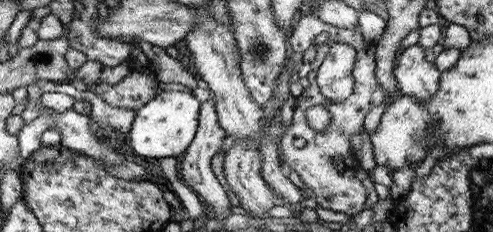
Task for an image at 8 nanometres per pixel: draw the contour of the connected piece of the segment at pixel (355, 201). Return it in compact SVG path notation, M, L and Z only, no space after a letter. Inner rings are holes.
M327 23L323 30L329 33L330 41L317 45L316 57L305 70L310 86L303 89L297 97L293 121L286 130L278 149L286 169L297 171L303 183L313 192L314 200L318 206L329 208L329 210L337 210L337 212L345 212L347 215L353 214L354 216L364 210L363 206L365 206L368 193L359 178L344 178L343 172L347 172L352 168L355 170L355 167L359 165L356 162L353 166L347 168L347 164L345 164L345 160L353 162L353 159L355 159L349 141L353 135L357 135L365 127L365 116L369 114L369 110L373 110L375 106L379 106L383 102L384 90L376 79L375 41L363 38L358 26L355 28L337 28ZM339 42L352 46L356 52L355 66L352 72L354 89L349 98L346 98L343 102L334 103L318 95L316 73L319 65L327 56L330 45ZM315 105L323 105L332 116L331 125L321 133L313 131L313 128L307 125L305 118L306 110Z

